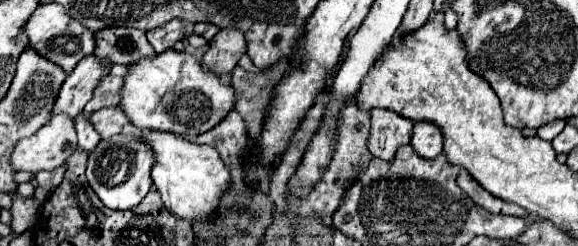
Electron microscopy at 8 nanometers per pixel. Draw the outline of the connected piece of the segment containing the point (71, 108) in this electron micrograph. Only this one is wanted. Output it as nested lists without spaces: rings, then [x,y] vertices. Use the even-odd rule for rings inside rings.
[[[95,54],[83,58],[61,86],[53,114],[67,114],[75,118],[91,100],[95,86],[109,74],[111,66],[111,60],[99,58]]]

